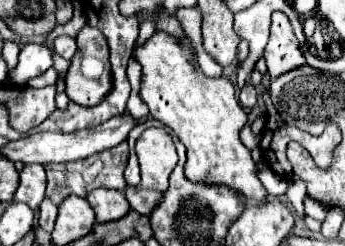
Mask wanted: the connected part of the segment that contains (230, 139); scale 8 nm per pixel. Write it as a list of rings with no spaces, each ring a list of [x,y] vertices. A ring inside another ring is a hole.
[[[165,32],[153,34],[141,48],[135,50],[135,58],[143,66],[139,94],[149,106],[149,114],[165,122],[187,148],[187,180],[227,186],[245,198],[265,202],[267,190],[259,180],[255,160],[239,138],[239,132],[247,122],[247,114],[235,98],[233,84],[225,76],[207,78],[201,70],[193,70],[189,52],[179,48],[175,38]]]

